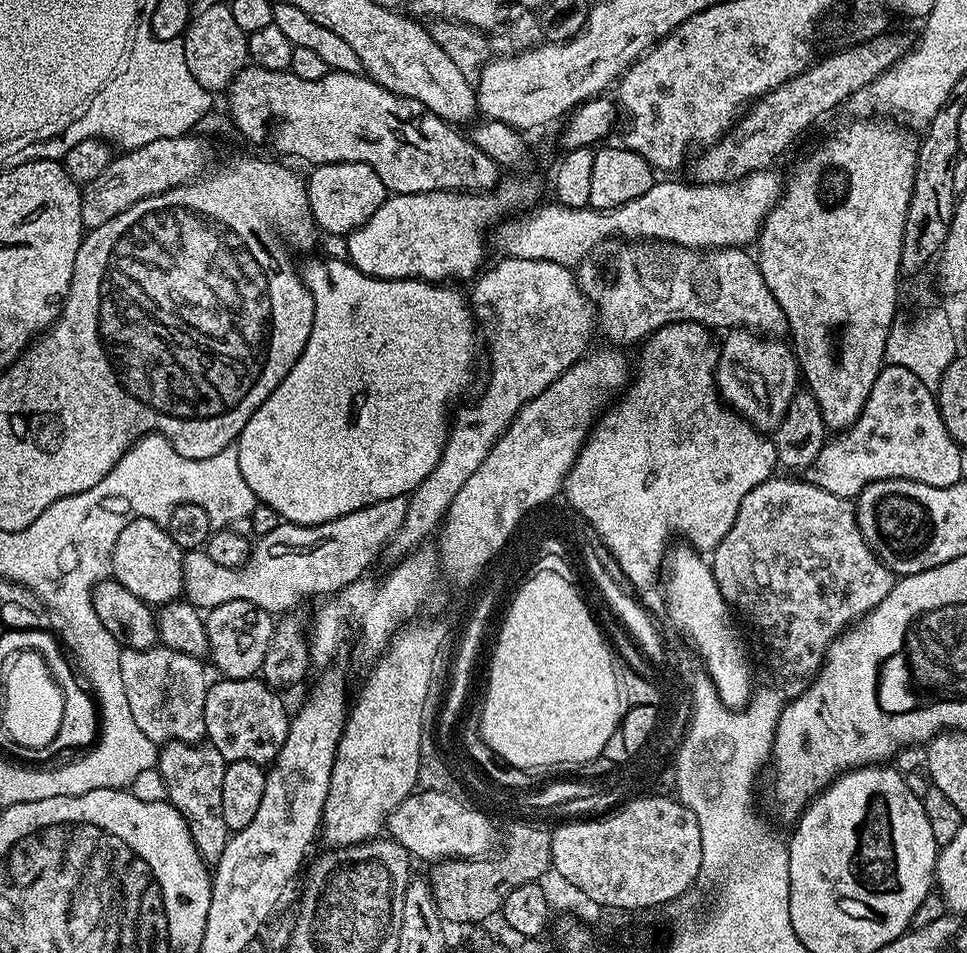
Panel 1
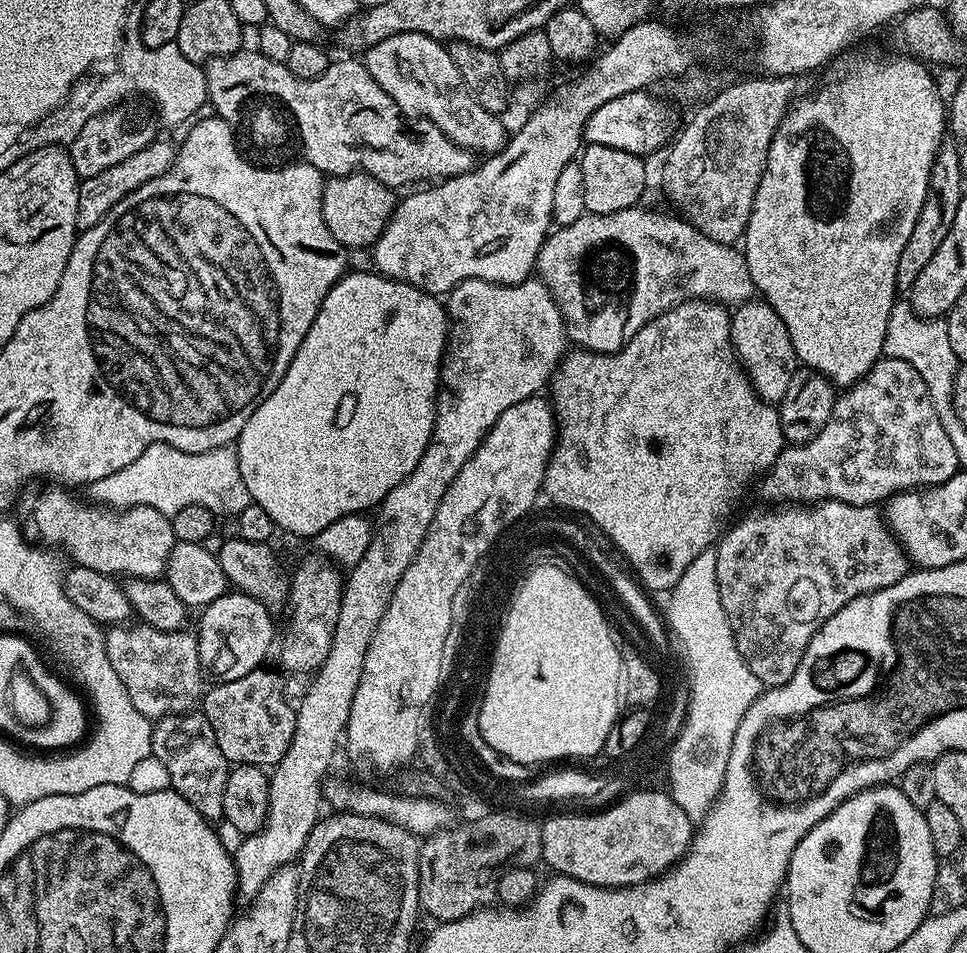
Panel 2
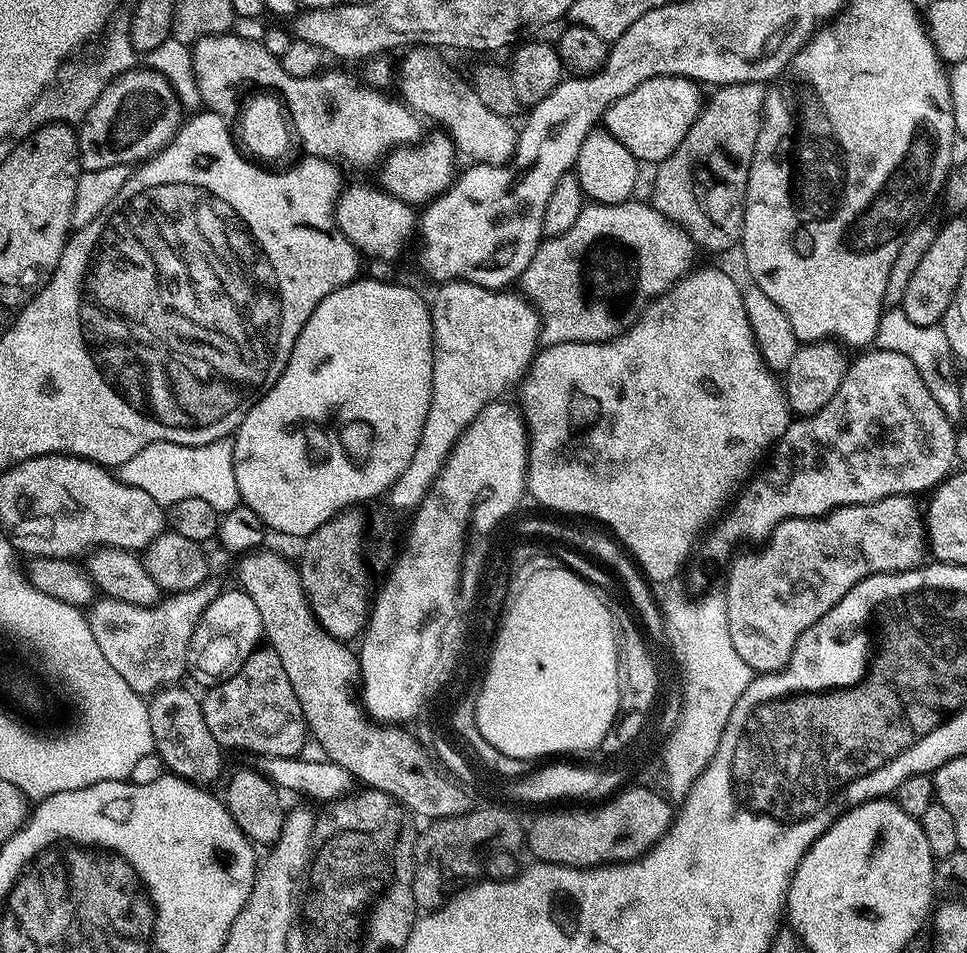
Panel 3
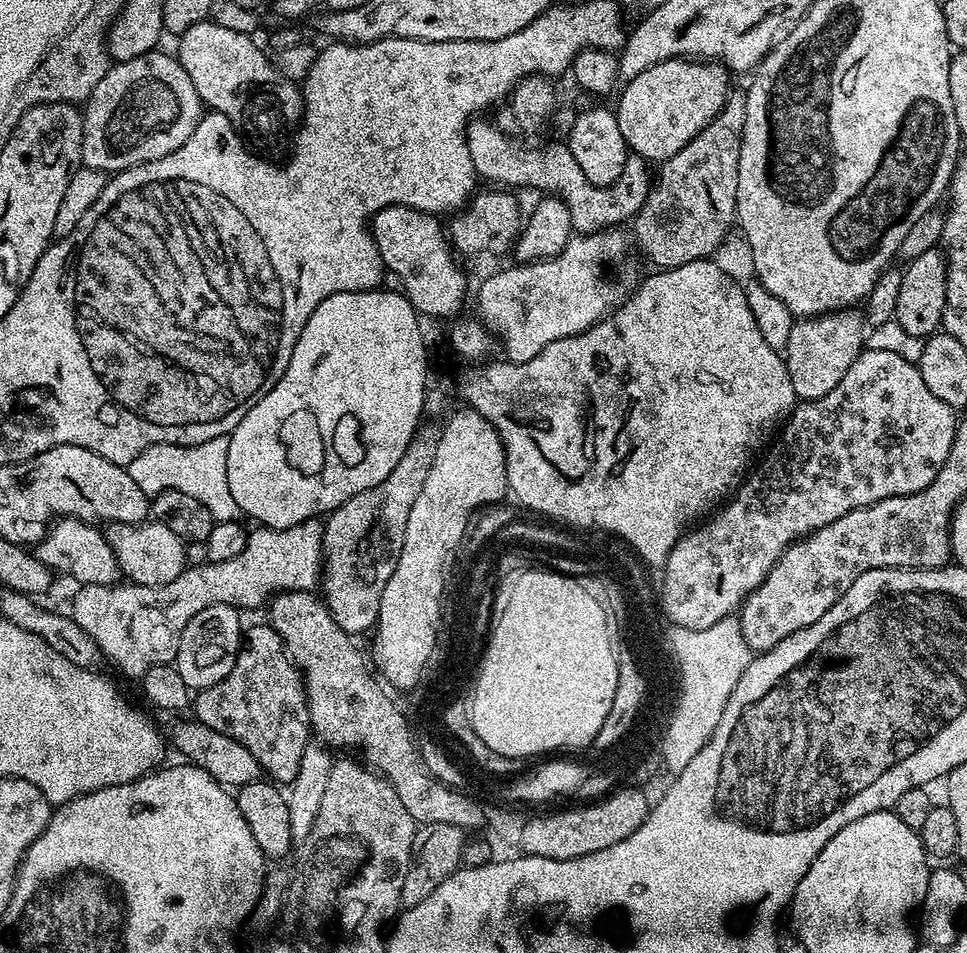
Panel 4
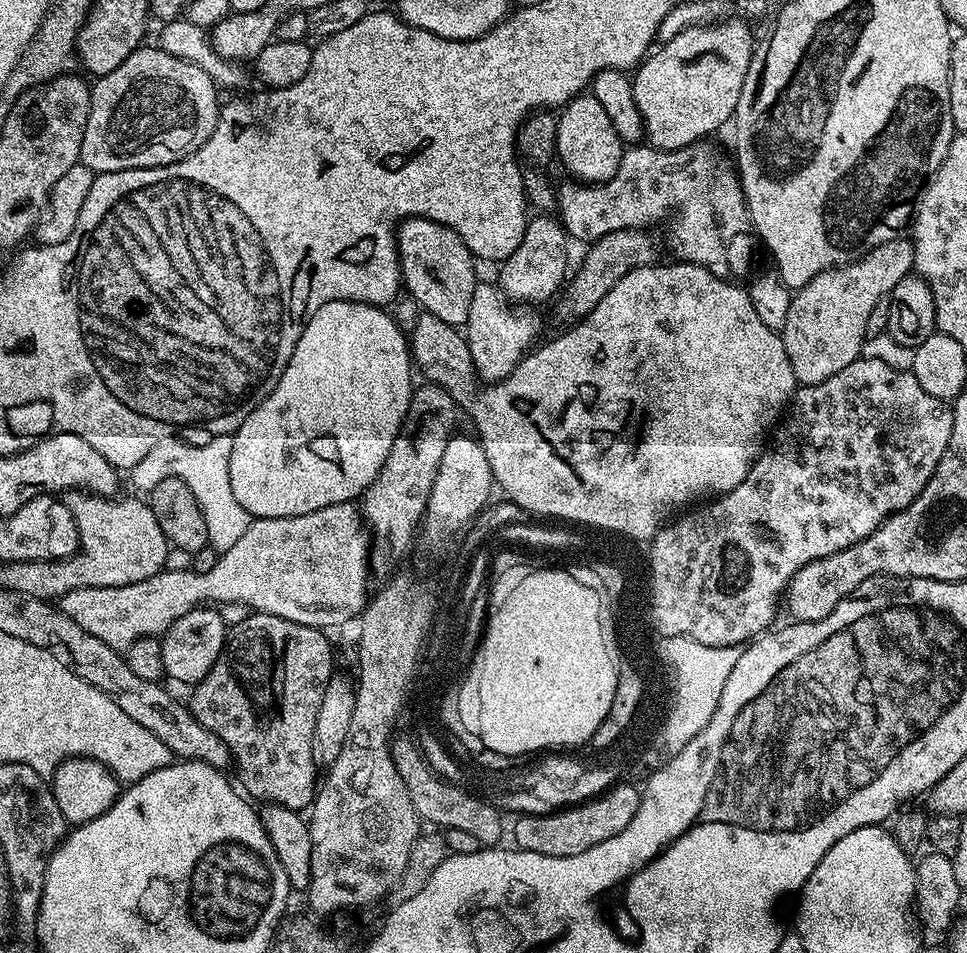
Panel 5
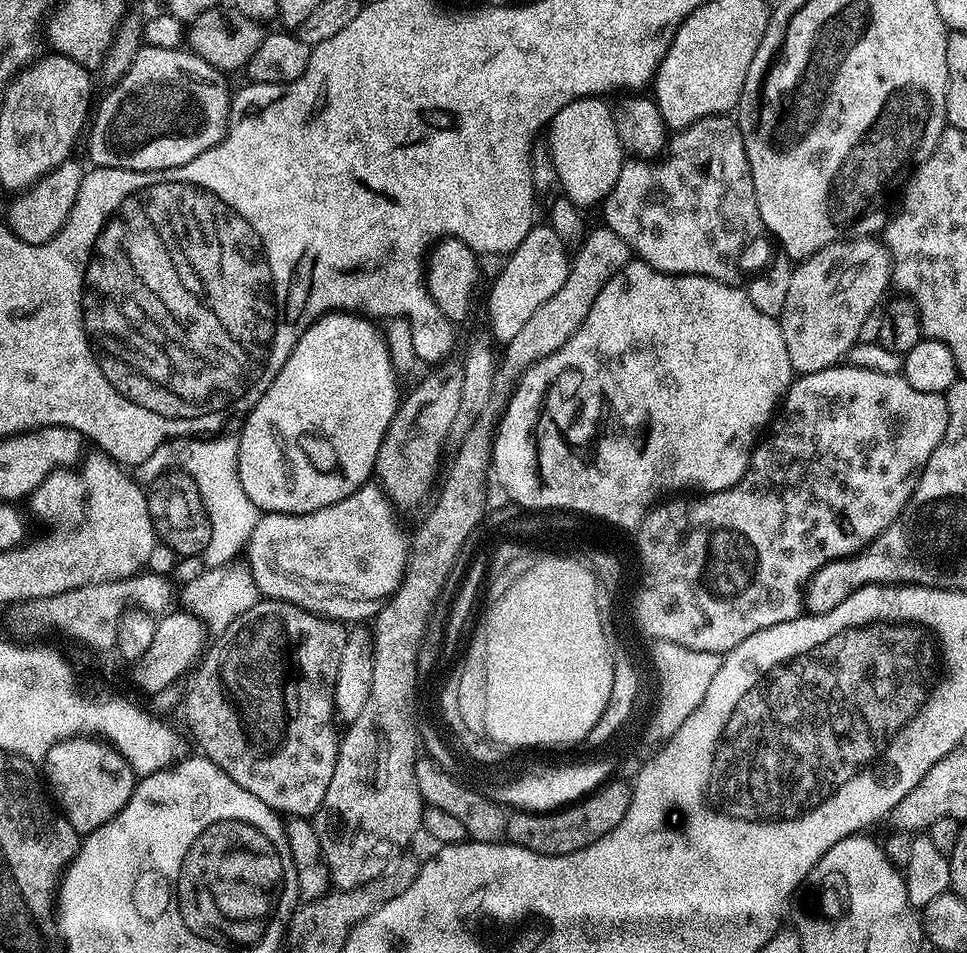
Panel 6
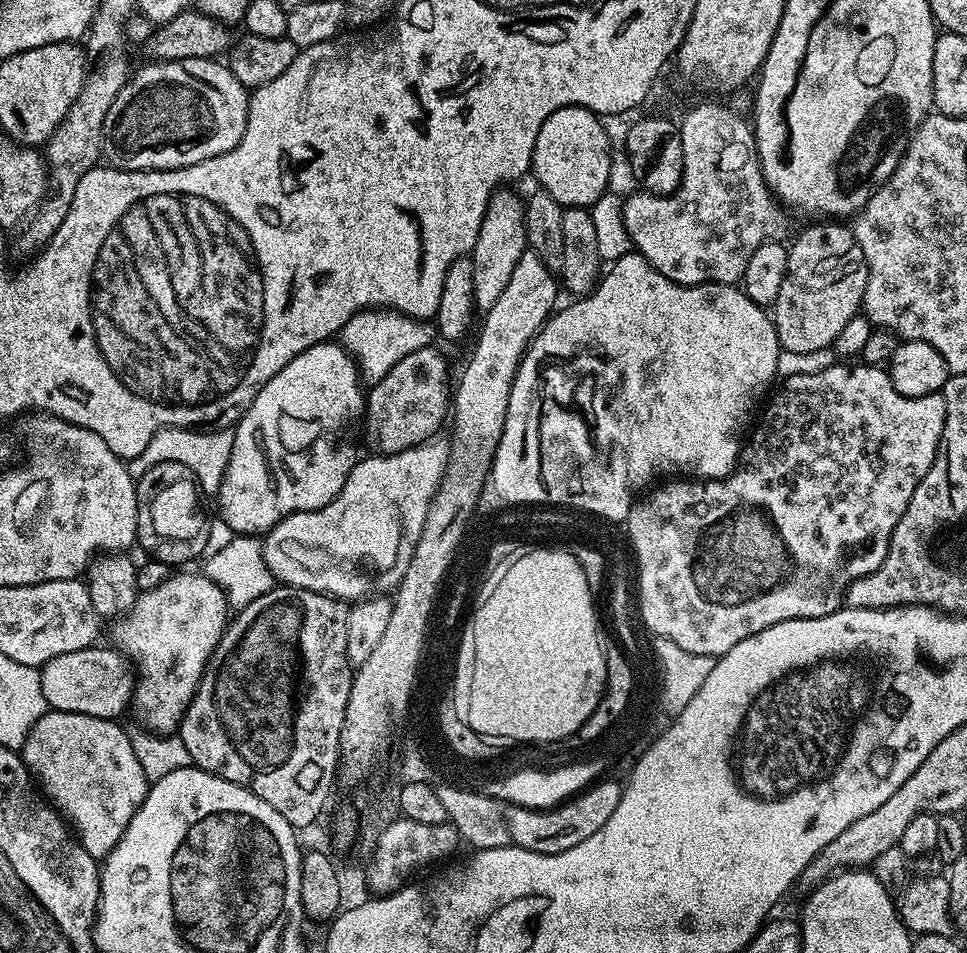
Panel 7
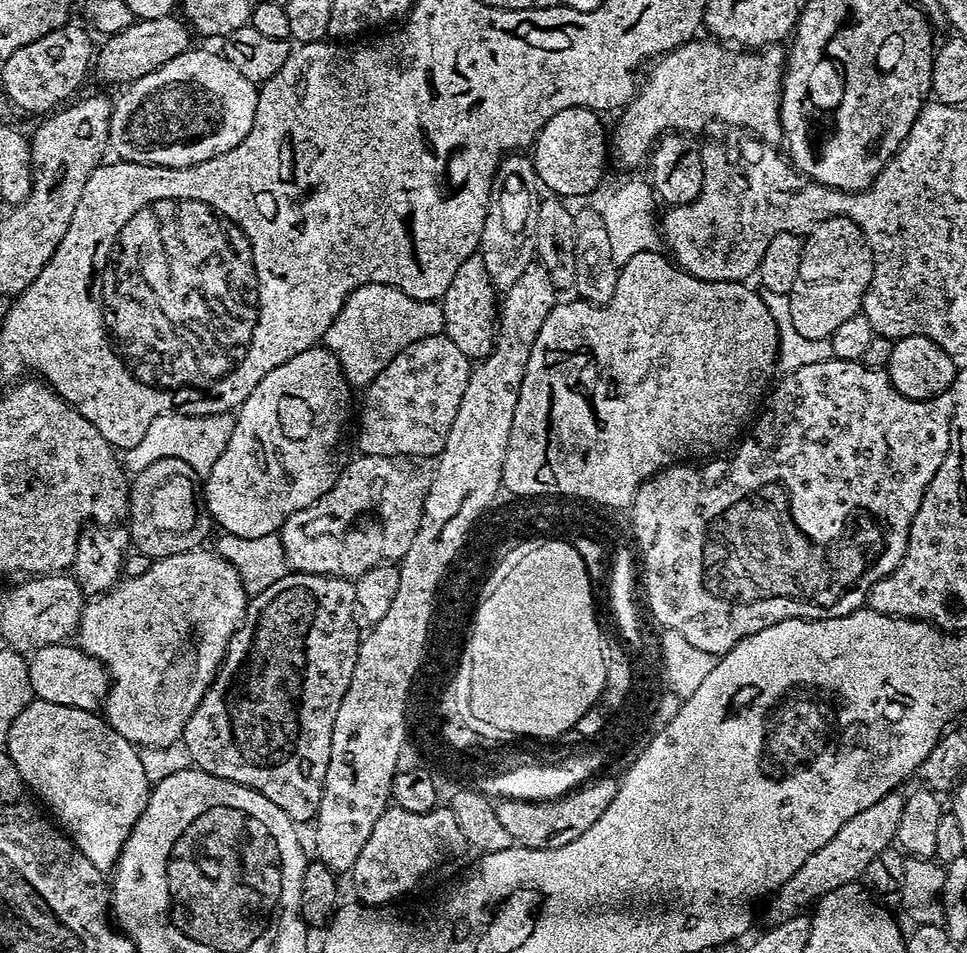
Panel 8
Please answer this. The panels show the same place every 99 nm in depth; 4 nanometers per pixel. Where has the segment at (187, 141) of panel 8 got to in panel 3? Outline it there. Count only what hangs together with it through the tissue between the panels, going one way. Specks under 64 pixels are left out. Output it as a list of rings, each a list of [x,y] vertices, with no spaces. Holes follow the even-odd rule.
[[[136,66],[123,72],[111,84],[107,84],[79,125],[80,166],[83,171],[97,172],[106,166],[118,166],[119,164],[132,166],[137,162],[143,162],[155,156],[160,149],[167,148],[172,137],[180,131],[182,105],[171,82],[162,73],[156,71],[155,67],[140,67]]]

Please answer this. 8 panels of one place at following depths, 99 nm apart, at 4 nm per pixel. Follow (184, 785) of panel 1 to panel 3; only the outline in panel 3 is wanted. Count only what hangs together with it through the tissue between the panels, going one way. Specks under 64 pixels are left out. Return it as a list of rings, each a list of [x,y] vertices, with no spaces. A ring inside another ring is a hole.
[[[164,686],[151,693],[147,701],[154,752],[157,757],[160,755],[161,762],[168,767],[165,769],[171,775],[208,786],[211,780],[220,776],[222,749],[214,734],[210,734],[210,726],[206,726],[201,697],[195,696],[188,688],[180,687]]]

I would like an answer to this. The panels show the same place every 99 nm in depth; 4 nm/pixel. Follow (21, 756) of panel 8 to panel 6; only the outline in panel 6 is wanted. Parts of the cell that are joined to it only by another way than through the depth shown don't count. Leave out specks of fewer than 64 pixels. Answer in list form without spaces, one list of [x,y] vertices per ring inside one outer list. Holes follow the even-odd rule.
[[[88,734],[71,736],[69,740],[50,746],[42,761],[42,776],[51,795],[58,801],[59,811],[81,834],[109,824],[124,809],[138,783],[132,768],[120,752],[103,739]]]

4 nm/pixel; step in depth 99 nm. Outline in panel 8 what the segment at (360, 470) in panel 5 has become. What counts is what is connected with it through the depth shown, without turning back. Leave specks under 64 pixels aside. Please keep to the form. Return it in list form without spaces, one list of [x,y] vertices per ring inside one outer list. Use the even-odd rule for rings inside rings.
[[[323,346],[294,354],[290,362],[274,366],[274,370],[254,386],[246,402],[235,413],[234,434],[230,434],[226,450],[222,450],[202,484],[207,515],[213,521],[216,519],[227,535],[243,539],[271,536],[284,527],[290,514],[318,502],[336,485],[342,467],[336,451],[340,448],[340,435],[348,420],[348,392],[350,385],[344,379],[340,363]]]

